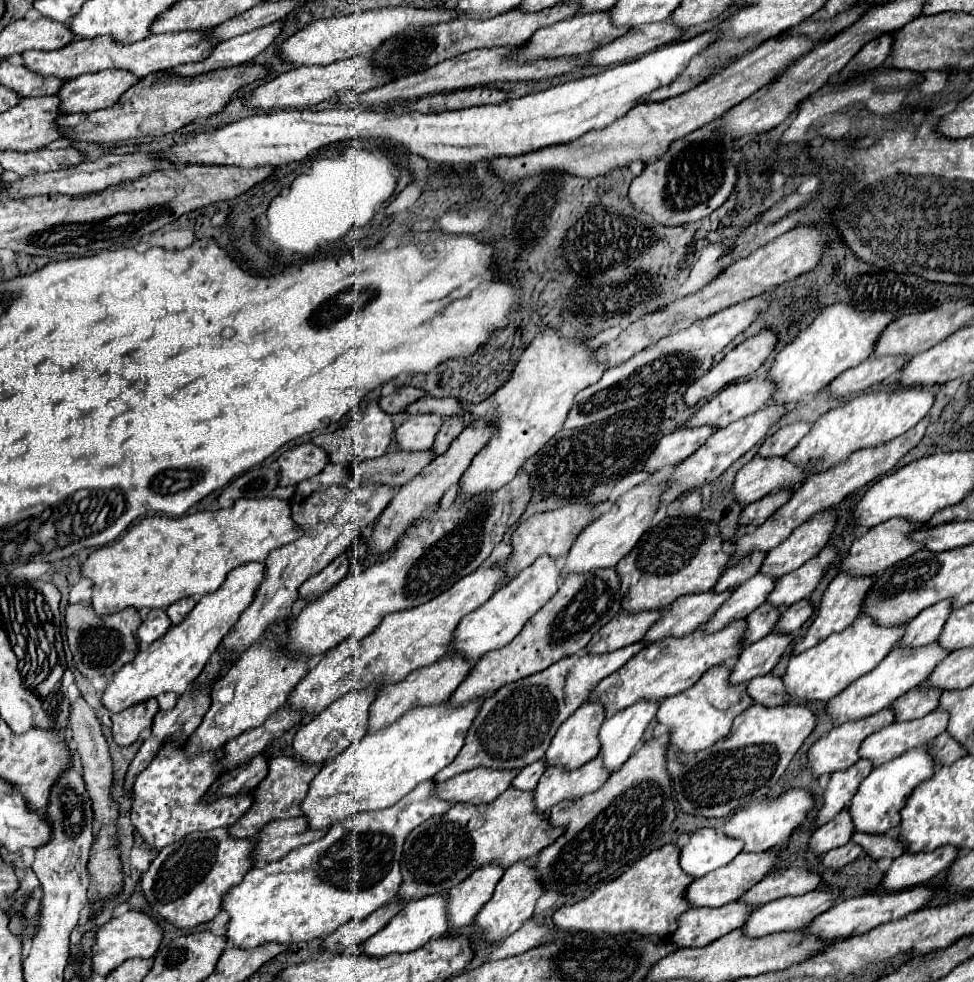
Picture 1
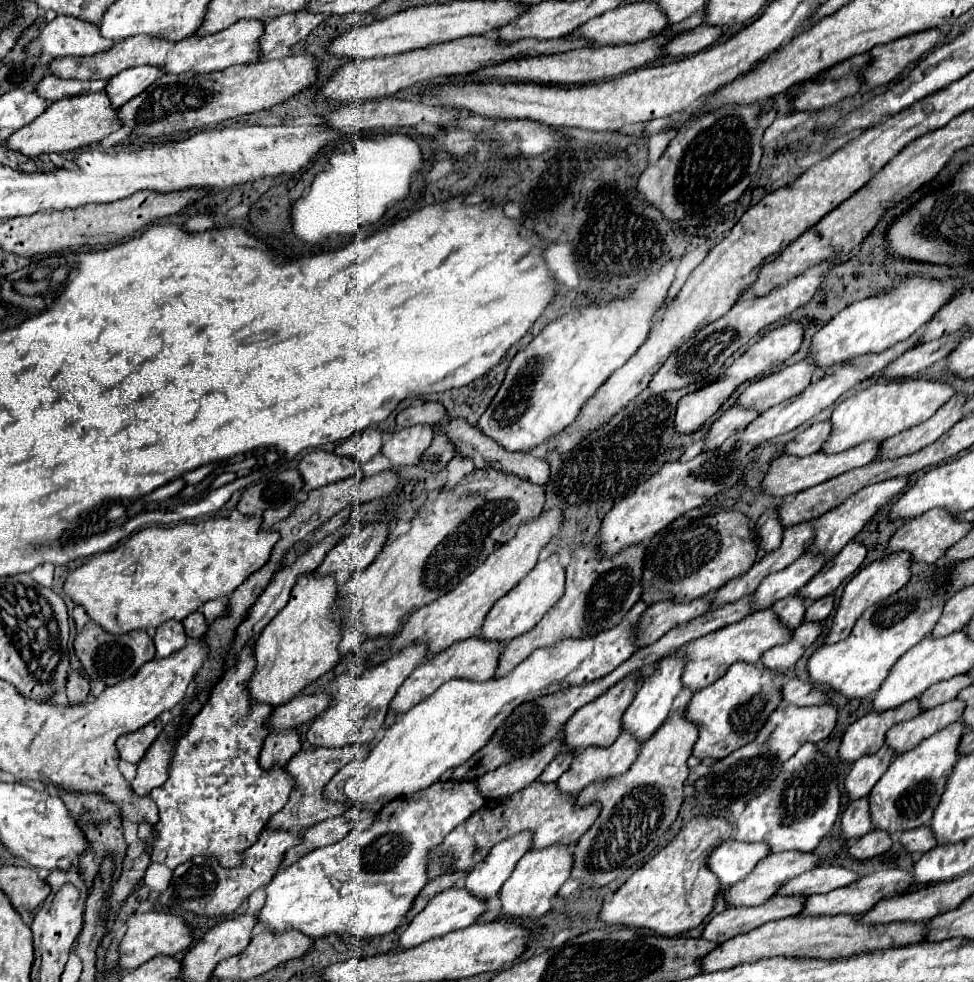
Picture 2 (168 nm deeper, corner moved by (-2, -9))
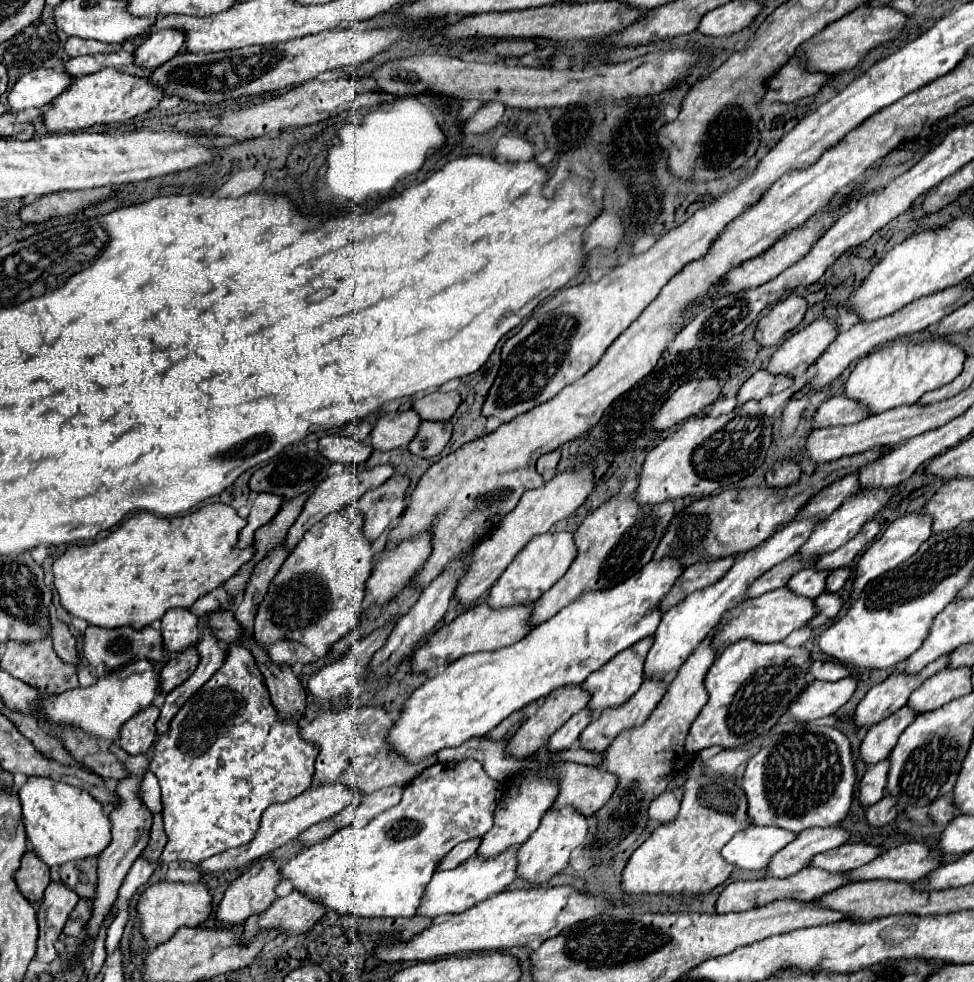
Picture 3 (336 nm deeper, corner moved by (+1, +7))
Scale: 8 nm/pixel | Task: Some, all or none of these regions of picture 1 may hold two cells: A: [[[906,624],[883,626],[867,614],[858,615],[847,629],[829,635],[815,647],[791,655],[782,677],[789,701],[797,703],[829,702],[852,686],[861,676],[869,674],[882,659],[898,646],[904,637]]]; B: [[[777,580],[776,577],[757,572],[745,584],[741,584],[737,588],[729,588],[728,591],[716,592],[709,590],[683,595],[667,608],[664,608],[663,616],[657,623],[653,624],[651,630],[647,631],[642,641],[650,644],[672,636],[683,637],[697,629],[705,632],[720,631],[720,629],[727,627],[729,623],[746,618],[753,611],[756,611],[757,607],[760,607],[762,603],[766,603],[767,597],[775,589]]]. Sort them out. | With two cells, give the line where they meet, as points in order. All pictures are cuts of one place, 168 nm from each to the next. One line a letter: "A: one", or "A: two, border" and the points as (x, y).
A: one
B: two, border (734, 588), (730, 596), (700, 628)

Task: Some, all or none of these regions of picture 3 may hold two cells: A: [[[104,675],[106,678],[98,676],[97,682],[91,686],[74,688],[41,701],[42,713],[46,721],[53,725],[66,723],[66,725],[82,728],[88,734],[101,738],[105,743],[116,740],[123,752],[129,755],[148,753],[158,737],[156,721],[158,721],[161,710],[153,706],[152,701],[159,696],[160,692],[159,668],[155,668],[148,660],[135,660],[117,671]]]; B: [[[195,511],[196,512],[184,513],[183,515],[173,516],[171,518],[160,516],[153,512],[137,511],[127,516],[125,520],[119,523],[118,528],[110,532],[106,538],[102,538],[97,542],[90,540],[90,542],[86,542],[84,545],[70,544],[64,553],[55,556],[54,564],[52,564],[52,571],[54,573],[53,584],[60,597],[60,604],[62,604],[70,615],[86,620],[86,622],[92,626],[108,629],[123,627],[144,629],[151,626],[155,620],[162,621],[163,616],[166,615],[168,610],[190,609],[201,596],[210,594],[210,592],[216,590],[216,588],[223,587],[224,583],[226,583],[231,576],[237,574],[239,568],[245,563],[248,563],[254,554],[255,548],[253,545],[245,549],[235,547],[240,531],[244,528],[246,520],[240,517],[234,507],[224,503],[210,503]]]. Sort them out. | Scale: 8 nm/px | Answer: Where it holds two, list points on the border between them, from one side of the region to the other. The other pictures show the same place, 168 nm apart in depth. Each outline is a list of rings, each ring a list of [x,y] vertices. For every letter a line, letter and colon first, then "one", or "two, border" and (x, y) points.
A: two, border (151, 705), (140, 709), (128, 719), (119, 728), (117, 739)
B: one

